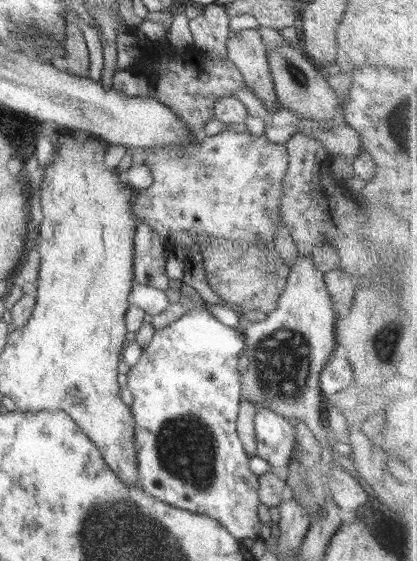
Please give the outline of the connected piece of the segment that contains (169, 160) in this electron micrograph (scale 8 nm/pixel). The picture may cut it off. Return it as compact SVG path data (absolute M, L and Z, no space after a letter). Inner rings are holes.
M230 129L213 137L202 137L193 155L186 155L185 148L157 148L142 162L149 166L154 181L149 188L137 191L133 211L136 217L165 239L168 252L178 247L190 251L193 245L203 251L211 237L223 239L224 242L233 239L251 245L274 245L274 235L281 216L280 201L290 163L283 144L271 143L266 135L257 137L249 131L239 133Z

